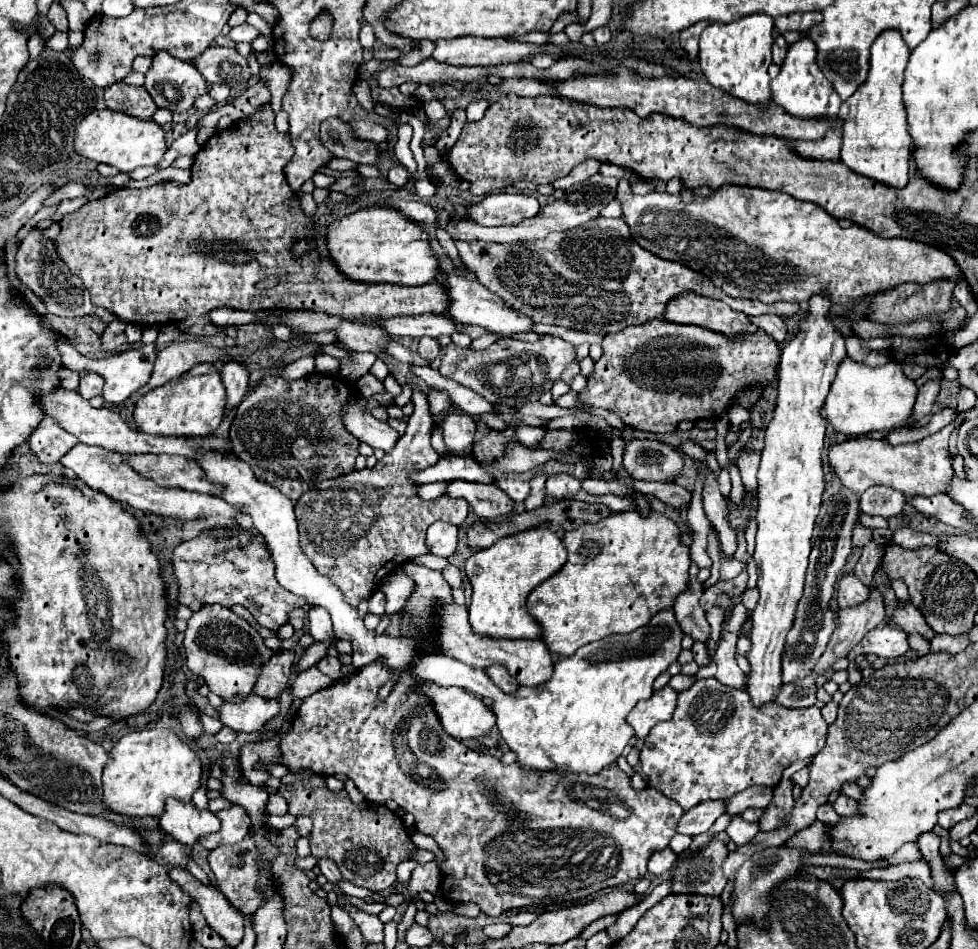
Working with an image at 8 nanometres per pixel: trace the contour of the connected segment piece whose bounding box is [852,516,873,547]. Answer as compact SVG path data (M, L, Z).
M860 516L855 523L852 540L853 544L857 547L864 547L868 542L873 540L872 529L863 527Z

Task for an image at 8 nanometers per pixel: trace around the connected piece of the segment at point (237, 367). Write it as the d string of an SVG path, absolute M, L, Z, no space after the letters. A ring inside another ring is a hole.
M228 361L220 373L226 387L226 403L228 403L228 409L232 409L242 401L246 393L250 371L248 371L248 365L242 361Z

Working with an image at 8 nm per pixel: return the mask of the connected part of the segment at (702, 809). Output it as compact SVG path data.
M722 799L704 801L684 813L684 817L678 825L678 833L690 835L690 837L706 833L714 825L714 821L724 813L726 813L726 803Z

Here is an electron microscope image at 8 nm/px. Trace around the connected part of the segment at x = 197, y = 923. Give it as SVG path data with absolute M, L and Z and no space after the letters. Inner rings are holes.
M192 903L192 909L190 909L190 923L192 923L194 931L200 931L202 927L206 927L206 919L200 913L200 907L196 903Z

